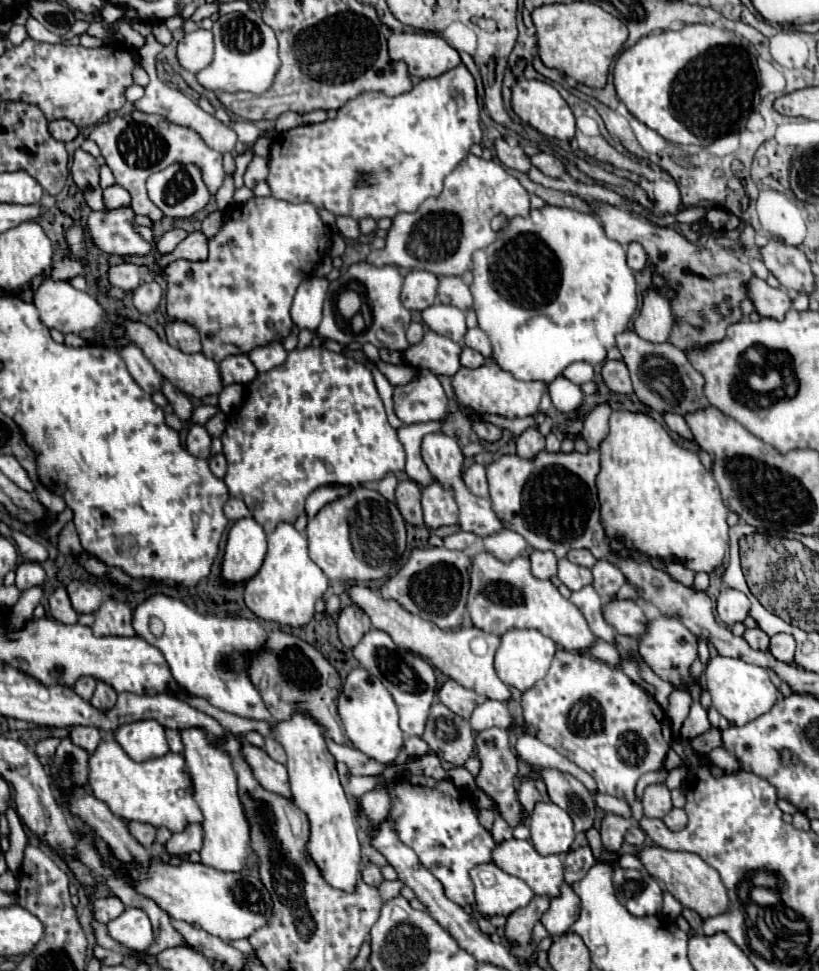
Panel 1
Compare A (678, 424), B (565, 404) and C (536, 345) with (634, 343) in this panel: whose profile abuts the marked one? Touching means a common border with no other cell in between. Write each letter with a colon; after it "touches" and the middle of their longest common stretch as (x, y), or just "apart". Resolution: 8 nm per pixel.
A: touches (673, 412)
B: apart
C: touches (616, 336)

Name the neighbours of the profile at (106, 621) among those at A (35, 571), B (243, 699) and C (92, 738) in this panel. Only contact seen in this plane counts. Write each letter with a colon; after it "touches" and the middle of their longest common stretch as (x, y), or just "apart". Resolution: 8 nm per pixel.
A: apart
B: touches (132, 623)
C: apart

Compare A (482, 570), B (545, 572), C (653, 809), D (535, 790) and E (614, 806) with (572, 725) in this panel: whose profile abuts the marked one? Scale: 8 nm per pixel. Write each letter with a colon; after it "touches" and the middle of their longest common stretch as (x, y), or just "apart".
A: touches (571, 650)
B: apart
C: touches (641, 807)
D: apart
E: touches (620, 799)

